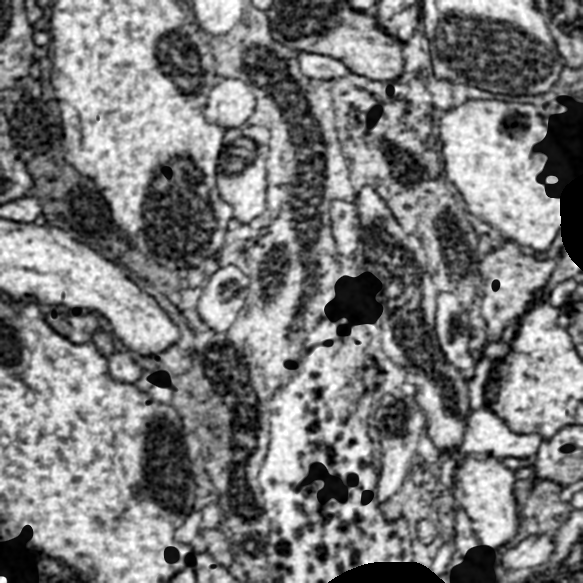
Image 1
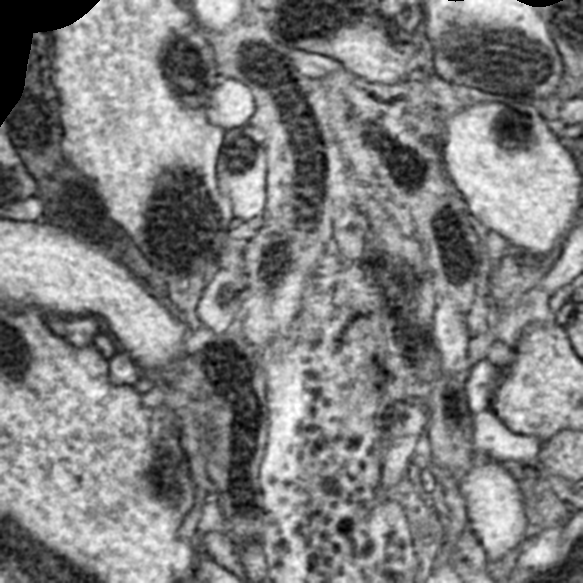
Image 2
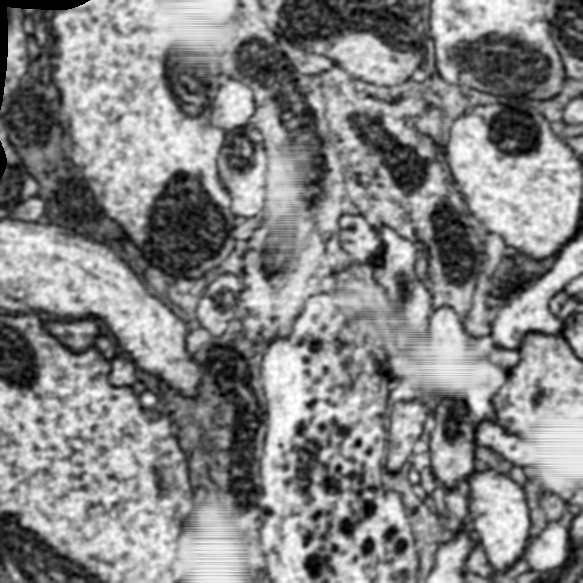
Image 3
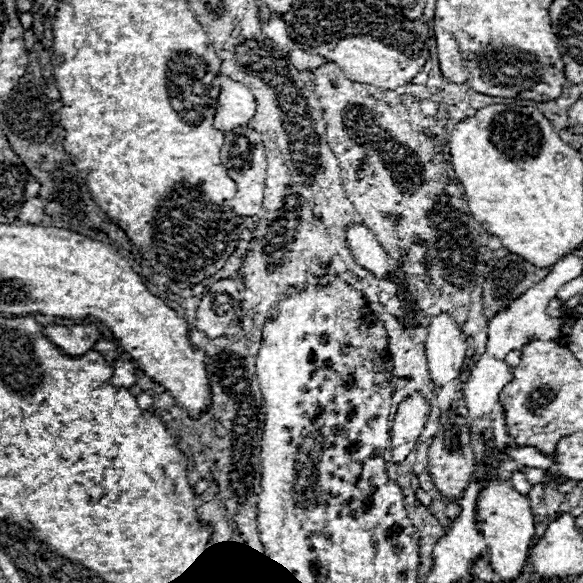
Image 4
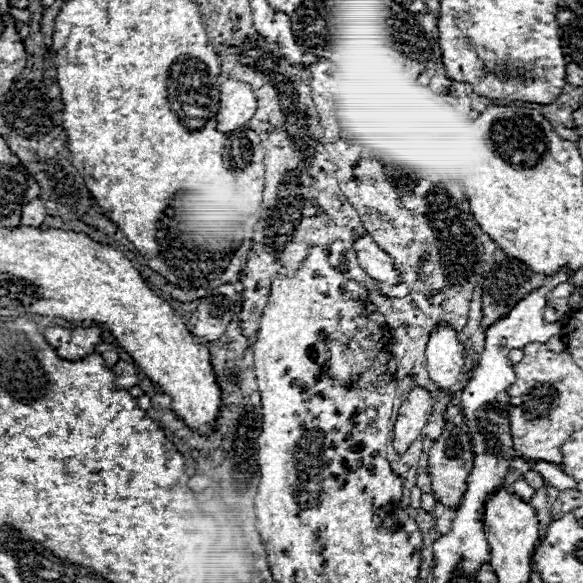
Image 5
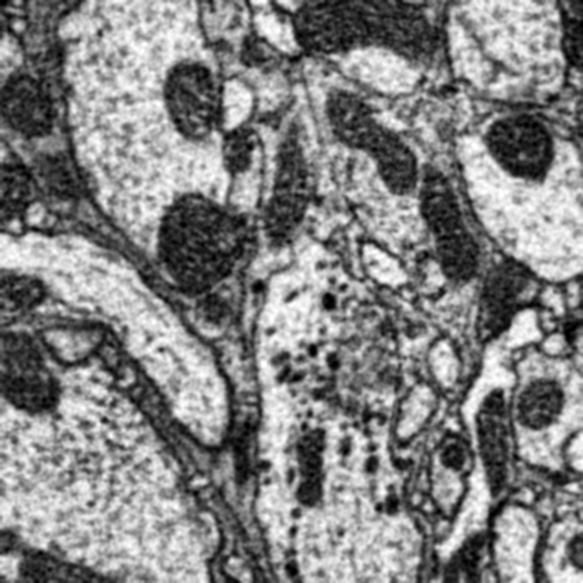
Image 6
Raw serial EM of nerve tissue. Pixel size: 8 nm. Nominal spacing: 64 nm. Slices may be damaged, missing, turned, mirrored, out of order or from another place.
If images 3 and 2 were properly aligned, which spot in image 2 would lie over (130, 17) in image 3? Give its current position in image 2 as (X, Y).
(130, 17)

